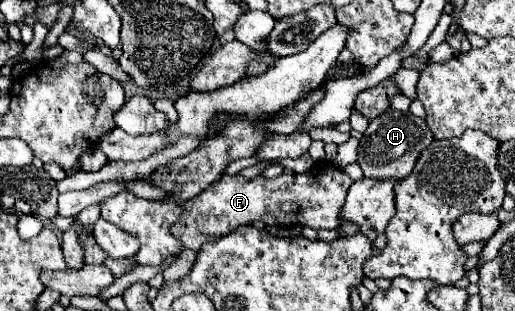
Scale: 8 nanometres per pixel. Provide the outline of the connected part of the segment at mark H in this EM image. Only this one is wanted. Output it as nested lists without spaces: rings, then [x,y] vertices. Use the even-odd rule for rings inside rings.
[[[388,108],[388,112],[382,112],[378,118],[374,118],[364,132],[358,148],[358,164],[364,170],[364,176],[368,178],[406,178],[420,158],[422,150],[434,142],[434,136],[426,124],[424,118],[416,118],[410,112],[400,112]]]

